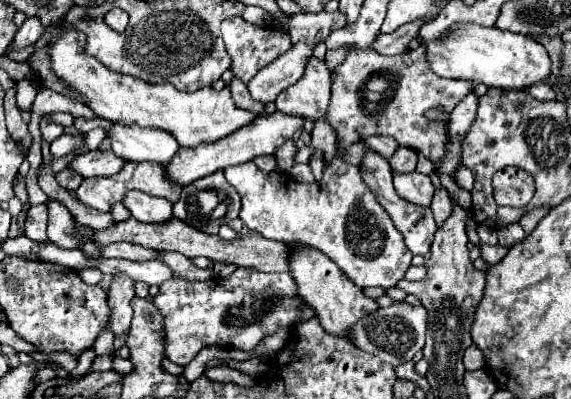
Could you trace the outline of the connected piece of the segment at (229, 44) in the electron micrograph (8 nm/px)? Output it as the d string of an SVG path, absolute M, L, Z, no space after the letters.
M231 17L225 19L221 23L221 37L225 41L227 53L231 55L233 63L231 63L231 71L235 77L239 77L243 83L249 83L253 75L257 75L259 69L263 69L265 65L269 65L271 61L275 61L281 53L289 51L293 47L291 39L287 33L275 29L275 27L261 27L261 25L253 25L249 21L245 21L243 17Z

